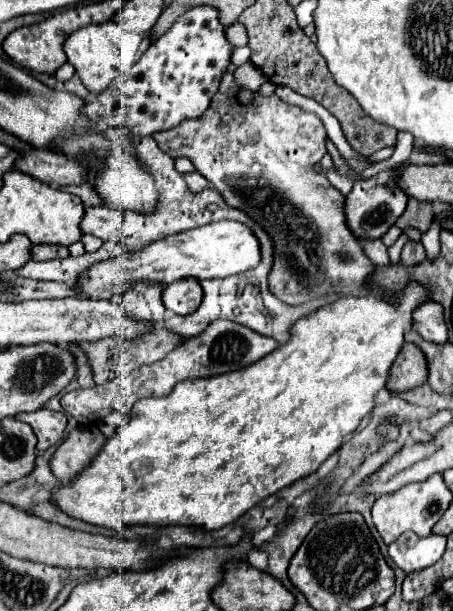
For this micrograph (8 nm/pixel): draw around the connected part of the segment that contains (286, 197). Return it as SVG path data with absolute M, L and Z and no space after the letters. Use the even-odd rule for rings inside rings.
M233 74L223 76L219 92L201 118L187 120L173 130L153 136L159 148L171 158L187 156L197 172L223 194L227 204L245 210L271 234L275 242L275 264L269 274L269 290L287 304L303 304L331 294L333 290L339 294L363 296L367 292L361 286L373 272L373 262L363 254L357 238L347 228L345 196L335 190L327 178L309 172L309 166L327 154L325 136L323 122L315 114L285 104L275 94L259 96L247 88L239 88L233 82Z

